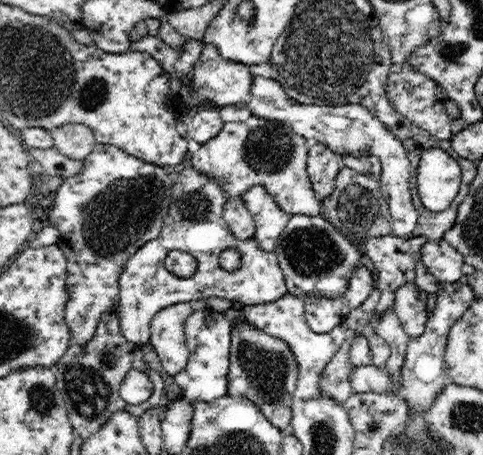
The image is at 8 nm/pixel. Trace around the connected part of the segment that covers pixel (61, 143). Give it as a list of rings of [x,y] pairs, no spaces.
[[[66,124],[50,131],[53,147],[74,160],[85,159],[93,150],[94,133],[85,124]]]

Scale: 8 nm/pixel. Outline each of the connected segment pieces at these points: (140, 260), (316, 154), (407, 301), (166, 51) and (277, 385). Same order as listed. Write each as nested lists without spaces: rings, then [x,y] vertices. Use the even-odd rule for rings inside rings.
[[[188,165],[173,179],[171,205],[160,236],[149,240],[130,256],[119,277],[118,306],[115,306],[119,327],[126,340],[142,346],[150,341],[149,328],[154,316],[172,304],[205,301],[216,296],[231,304],[238,303],[242,308],[258,307],[289,294],[277,256],[273,252],[264,252],[253,238],[236,238],[227,227],[222,216],[227,198],[214,178],[200,175]],[[228,248],[235,248],[240,256],[239,269],[232,272],[222,268],[219,261],[220,253]],[[173,250],[188,252],[196,257],[198,268],[192,277],[176,277],[167,270],[165,258]]]
[[[320,143],[309,145],[307,156],[307,173],[311,180],[314,194],[320,203],[334,192],[338,171],[345,166],[342,155],[334,154]]]
[[[408,282],[396,294],[393,310],[409,339],[417,339],[424,334],[430,316],[427,308],[419,298],[415,282]]]
[[[149,33],[140,38],[140,40],[130,43],[131,45],[129,47],[132,51],[147,52],[161,63],[161,66],[165,69],[168,76],[170,76],[170,79],[176,77],[176,79],[180,79],[180,81],[186,83],[186,85],[189,83],[189,75],[192,74],[192,70],[194,70],[194,66],[196,66],[196,61],[199,59],[204,44],[203,41],[192,40],[190,38],[186,40],[186,43],[182,47],[176,50],[170,47],[170,45],[166,45],[158,35],[156,36]]]
[[[249,322],[232,326],[227,394],[254,402],[263,416],[284,433],[289,431],[293,419],[293,394],[298,380],[298,365],[293,354],[285,343],[266,335]]]

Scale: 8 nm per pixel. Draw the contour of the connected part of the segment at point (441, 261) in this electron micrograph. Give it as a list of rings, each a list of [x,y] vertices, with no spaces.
[[[443,238],[428,241],[421,246],[420,259],[430,275],[440,283],[454,283],[464,279],[464,257],[454,248],[454,245]]]

